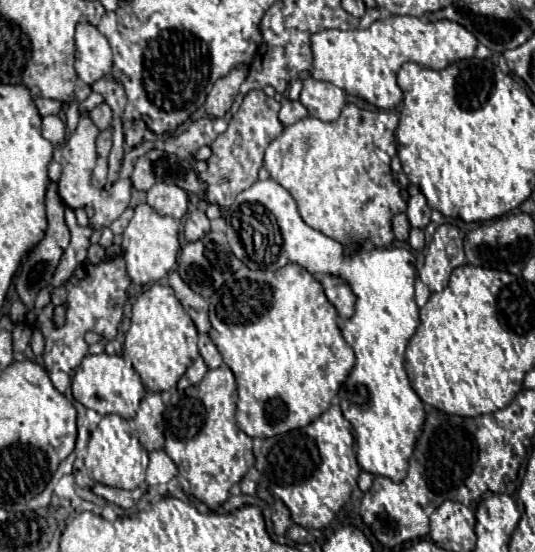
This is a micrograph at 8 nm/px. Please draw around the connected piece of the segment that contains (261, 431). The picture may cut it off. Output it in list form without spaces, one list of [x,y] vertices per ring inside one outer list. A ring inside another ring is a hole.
[[[288,263],[278,271],[250,271],[242,267],[232,281],[224,283],[210,299],[210,339],[220,351],[224,363],[232,369],[238,385],[236,423],[248,437],[268,439],[306,427],[320,417],[340,385],[354,367],[354,351],[346,345],[338,323],[336,309],[326,301],[322,285],[300,265]]]

